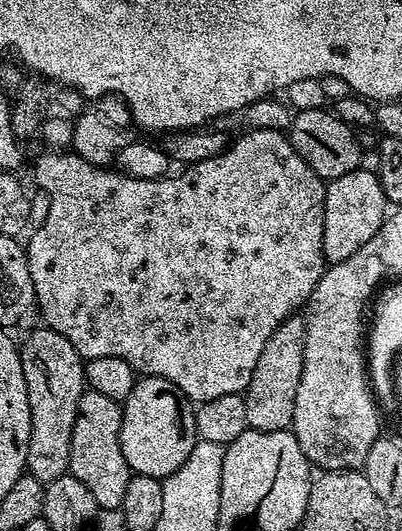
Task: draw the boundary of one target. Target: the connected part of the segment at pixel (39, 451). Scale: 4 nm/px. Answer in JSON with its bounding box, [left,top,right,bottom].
[19,325,85,483]

